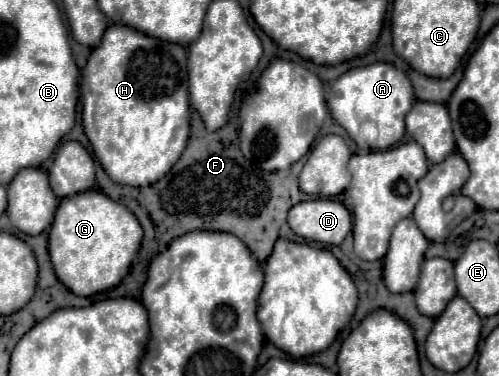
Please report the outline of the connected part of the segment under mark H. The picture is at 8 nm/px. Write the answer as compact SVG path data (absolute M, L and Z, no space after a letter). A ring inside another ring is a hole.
M110 25L82 71L82 125L95 159L114 183L146 187L160 181L186 149L190 135L190 101L186 49L160 41L126 25Z

